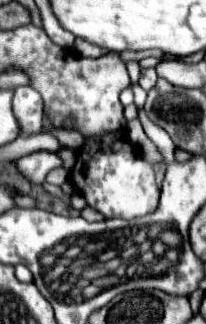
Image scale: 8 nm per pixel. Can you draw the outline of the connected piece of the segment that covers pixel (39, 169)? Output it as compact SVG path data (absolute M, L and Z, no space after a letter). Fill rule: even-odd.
M38 151L32 155L26 155L22 159L16 161L18 171L22 177L26 177L30 183L37 185L43 184L46 178L46 173L50 169L56 169L62 165L62 161L58 159L56 153L48 153L48 151Z

